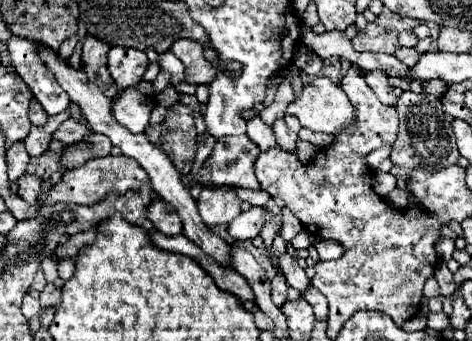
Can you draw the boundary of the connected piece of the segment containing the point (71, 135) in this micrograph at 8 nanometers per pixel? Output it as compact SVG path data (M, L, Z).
M69 118L69 120L65 120L65 122L57 128L57 132L55 132L53 136L59 138L63 144L77 144L77 142L83 142L91 132L93 132L93 130L91 130L87 124L83 124L81 120Z

